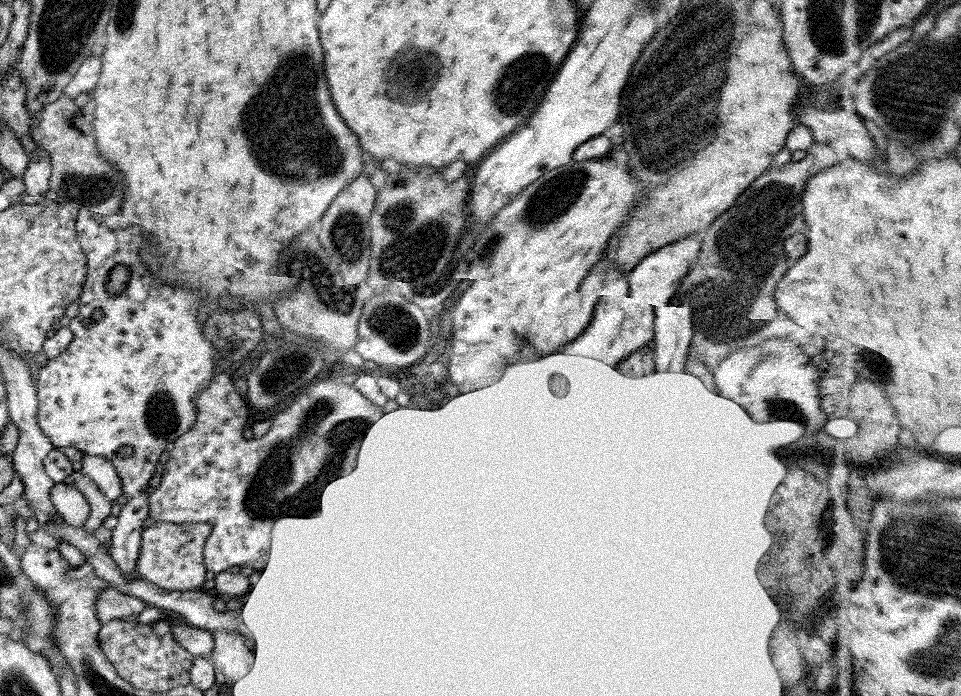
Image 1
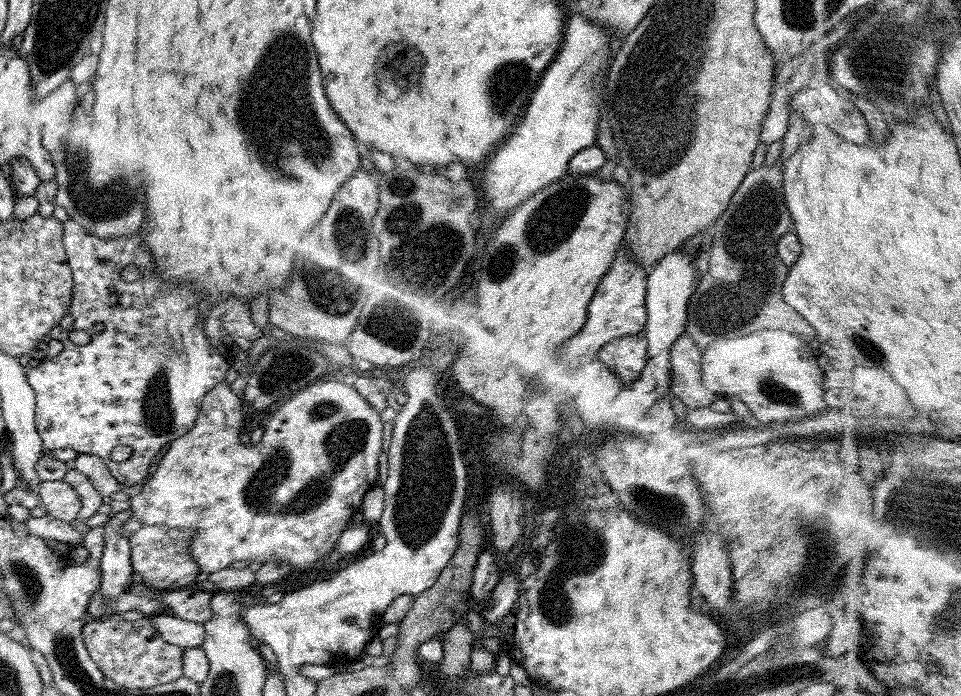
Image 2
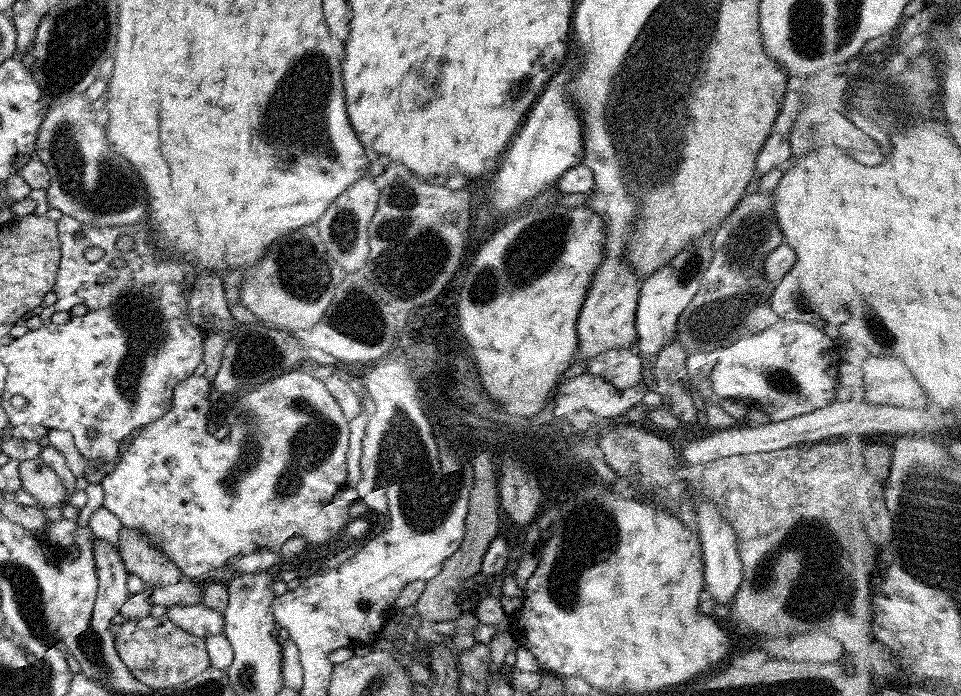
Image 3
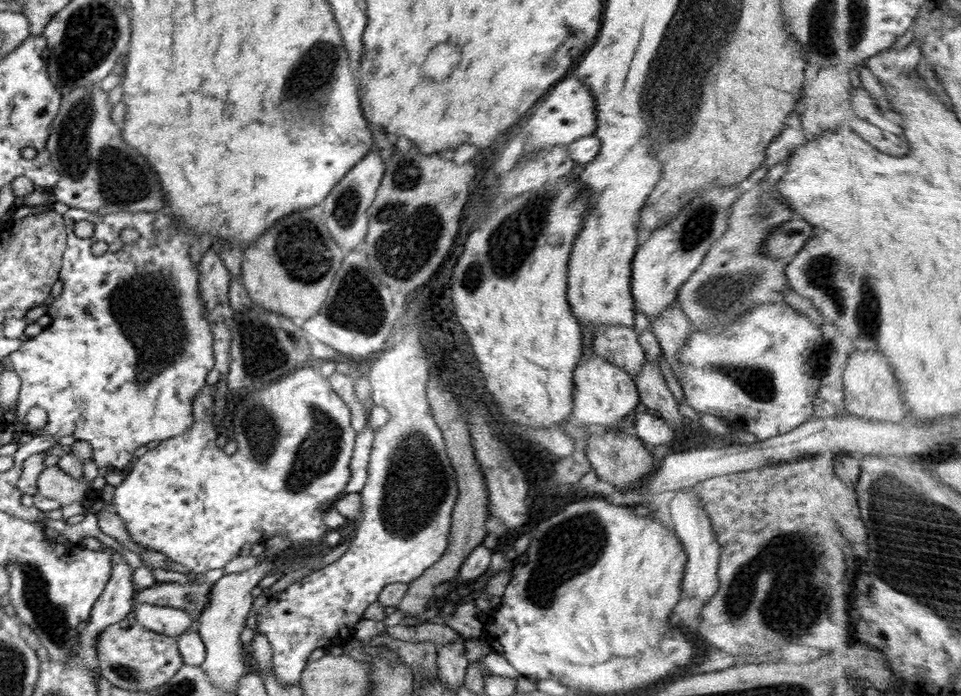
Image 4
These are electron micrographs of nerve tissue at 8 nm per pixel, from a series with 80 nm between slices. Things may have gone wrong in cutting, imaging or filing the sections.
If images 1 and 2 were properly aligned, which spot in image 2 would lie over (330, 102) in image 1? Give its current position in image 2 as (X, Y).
(321, 95)

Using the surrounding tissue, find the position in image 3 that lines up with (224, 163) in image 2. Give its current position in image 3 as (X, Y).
(232, 175)

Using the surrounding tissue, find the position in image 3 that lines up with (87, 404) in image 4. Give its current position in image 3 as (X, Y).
(70, 392)

